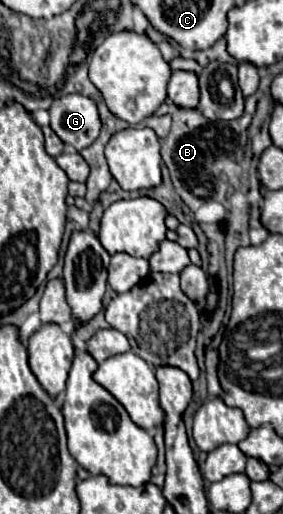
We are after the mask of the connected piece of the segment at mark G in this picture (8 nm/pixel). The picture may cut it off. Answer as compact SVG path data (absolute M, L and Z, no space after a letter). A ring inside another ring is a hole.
M67 94L57 98L51 108L51 128L65 142L83 150L91 146L101 130L97 106L91 98L81 94Z

